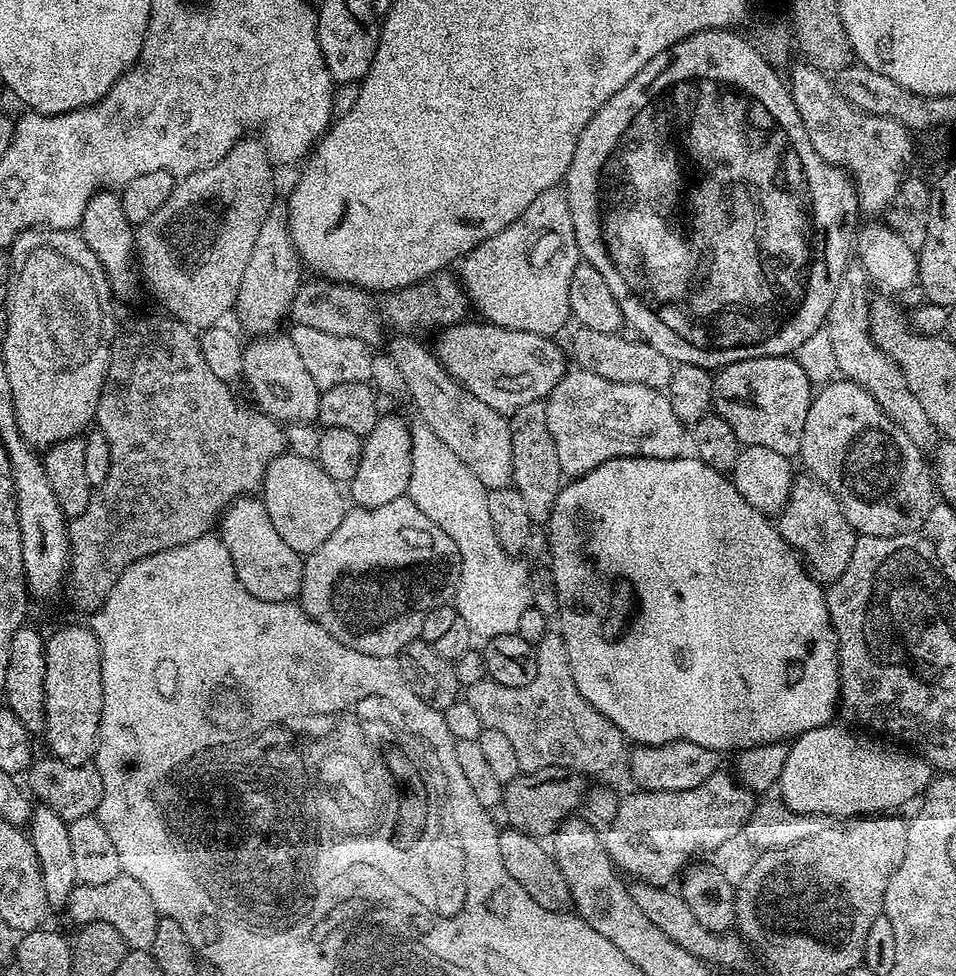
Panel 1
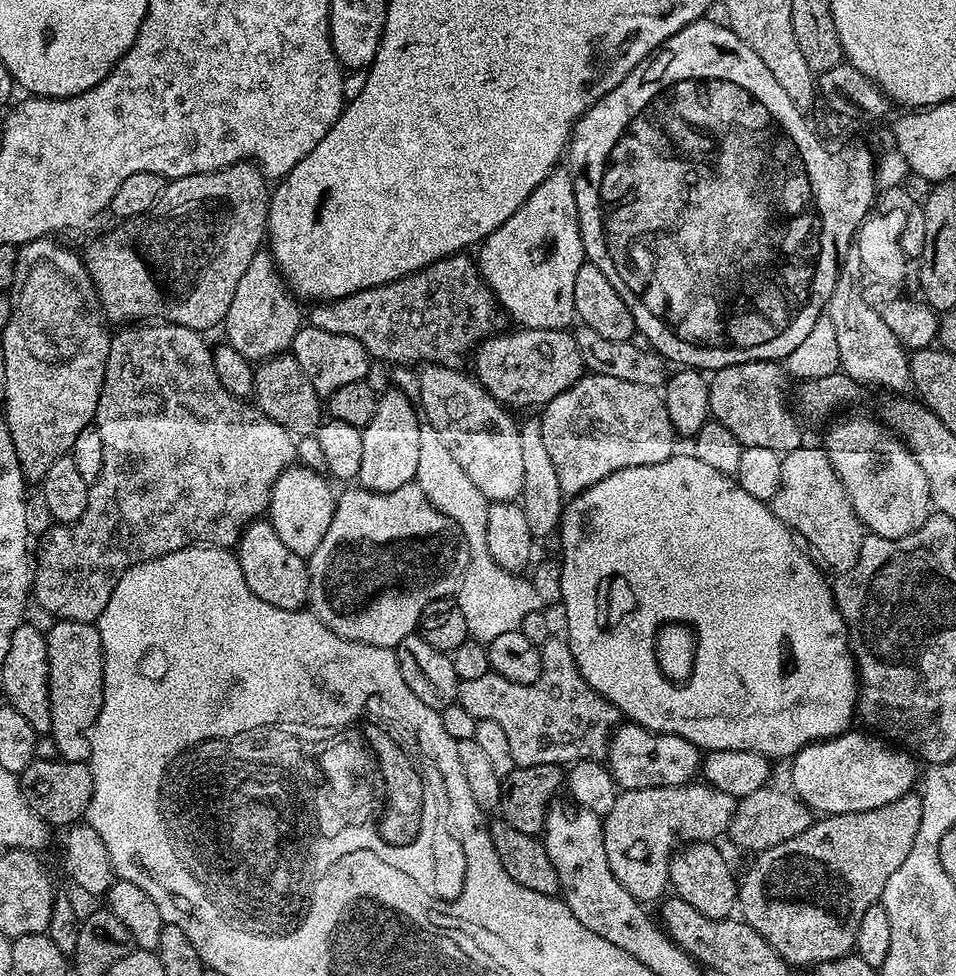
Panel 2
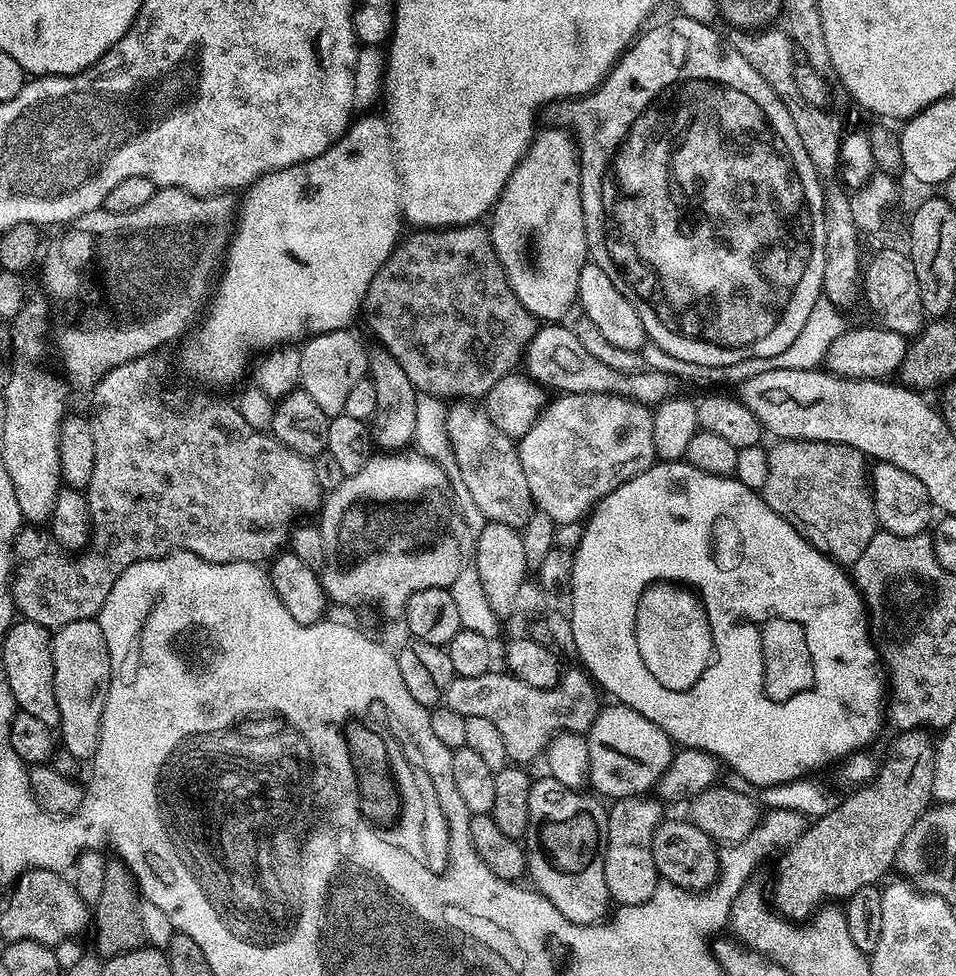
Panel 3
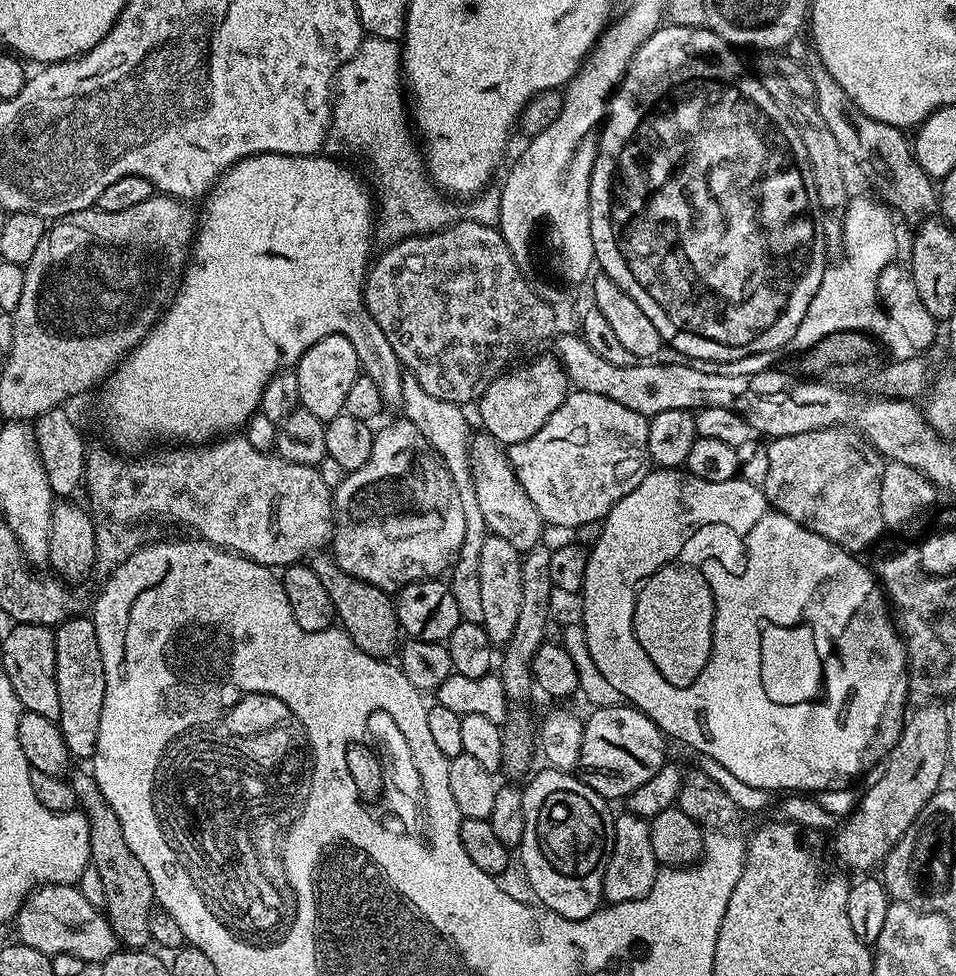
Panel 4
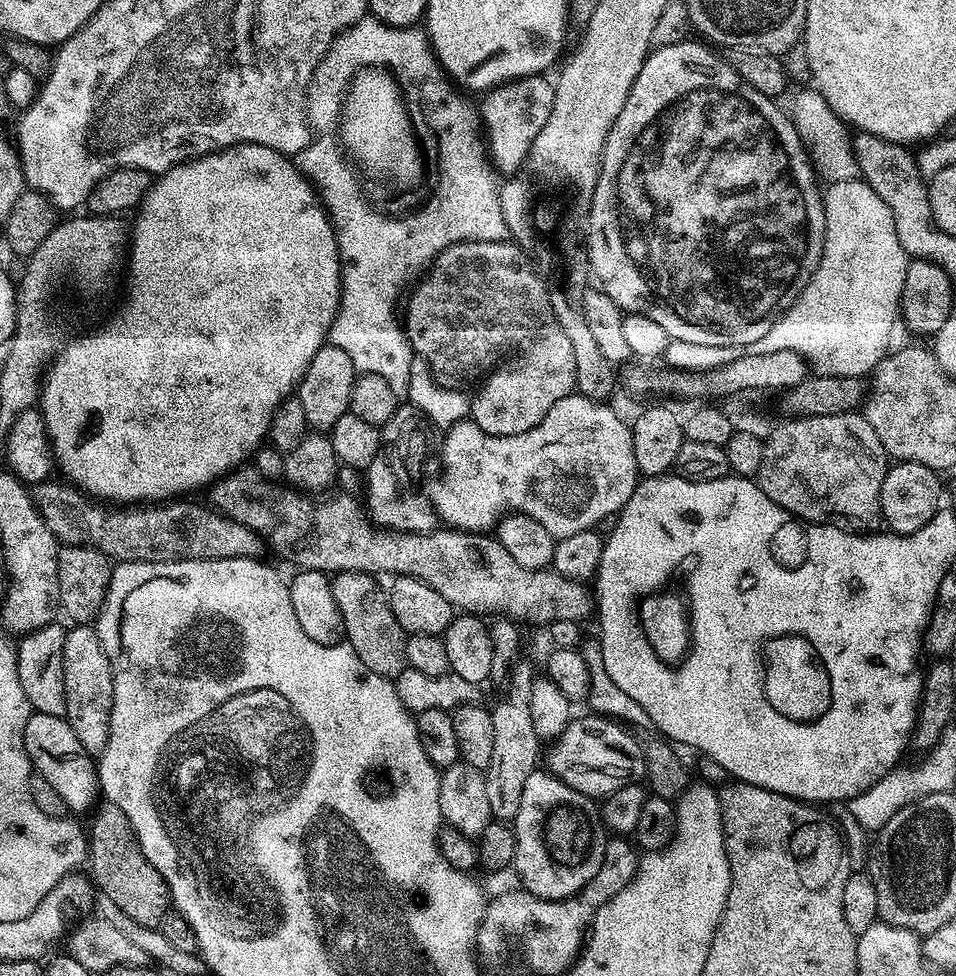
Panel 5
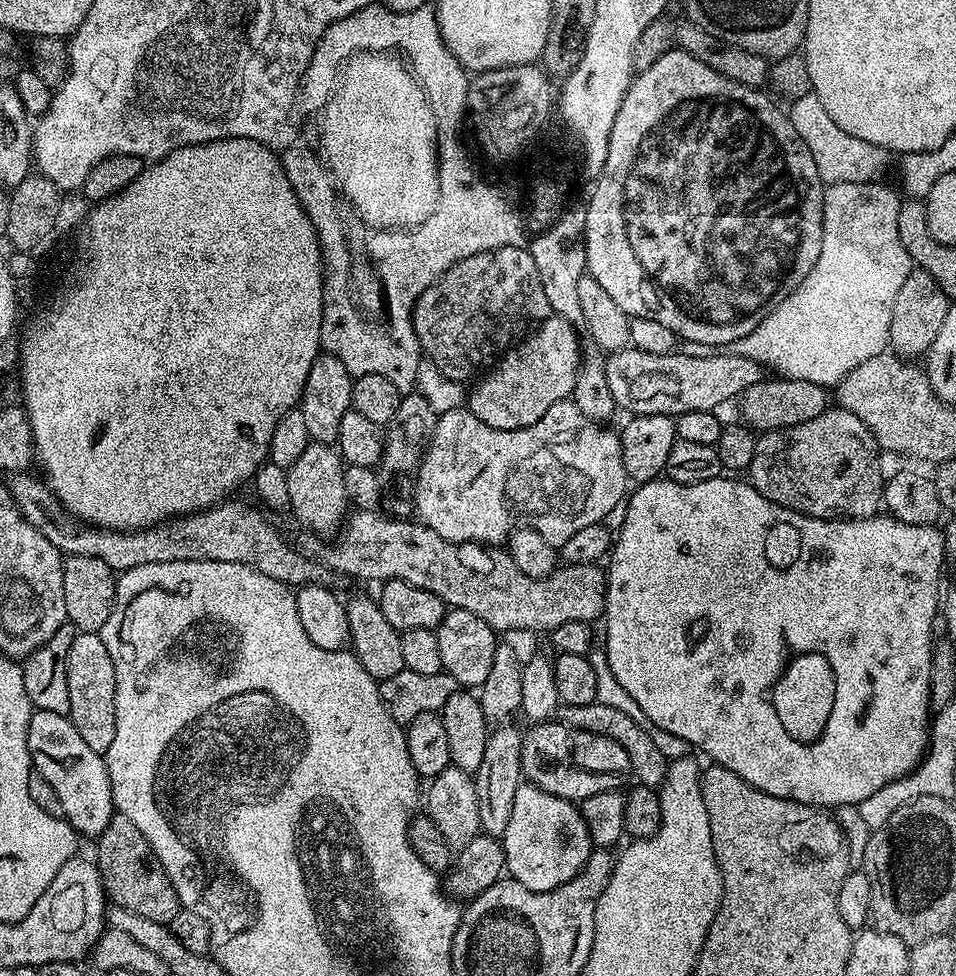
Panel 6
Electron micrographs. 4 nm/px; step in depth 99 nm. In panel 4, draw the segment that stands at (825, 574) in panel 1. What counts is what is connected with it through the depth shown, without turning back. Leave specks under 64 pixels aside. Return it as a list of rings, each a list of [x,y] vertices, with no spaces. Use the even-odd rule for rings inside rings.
[[[841,426],[810,430],[806,434],[778,436],[768,444],[768,453],[770,466],[762,486],[764,497],[778,511],[786,514],[786,518],[794,518],[794,522],[806,530],[853,554],[864,554],[880,535],[885,535],[886,529],[882,522],[882,474],[886,461],[880,451],[859,432]]]

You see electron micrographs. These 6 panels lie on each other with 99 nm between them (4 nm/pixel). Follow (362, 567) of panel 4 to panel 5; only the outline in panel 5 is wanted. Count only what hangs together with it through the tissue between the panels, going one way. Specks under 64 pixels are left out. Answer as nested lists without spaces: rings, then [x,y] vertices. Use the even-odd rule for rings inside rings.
[[[407,402],[397,405],[393,418],[384,424],[381,448],[364,474],[364,506],[373,525],[397,532],[431,532],[437,527],[438,515],[431,495],[420,484],[432,450],[433,433],[420,411]]]

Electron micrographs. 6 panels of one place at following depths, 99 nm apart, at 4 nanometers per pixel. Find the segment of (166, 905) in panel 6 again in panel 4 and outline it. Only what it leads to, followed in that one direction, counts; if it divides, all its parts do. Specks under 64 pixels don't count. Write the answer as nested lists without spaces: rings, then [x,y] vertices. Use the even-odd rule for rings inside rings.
[[[73,771],[70,776],[70,783],[76,795],[77,805],[82,809],[84,817],[88,819],[88,851],[91,867],[98,870],[98,878],[102,878],[102,890],[104,891],[103,913],[108,917],[117,941],[128,950],[144,950],[149,947],[152,935],[150,934],[150,918],[154,911],[154,897],[150,886],[150,876],[146,870],[142,870],[142,864],[134,854],[130,854],[130,848],[126,846],[126,840],[122,834],[122,826],[118,822],[118,816],[106,802],[98,782],[92,777],[91,771]]]

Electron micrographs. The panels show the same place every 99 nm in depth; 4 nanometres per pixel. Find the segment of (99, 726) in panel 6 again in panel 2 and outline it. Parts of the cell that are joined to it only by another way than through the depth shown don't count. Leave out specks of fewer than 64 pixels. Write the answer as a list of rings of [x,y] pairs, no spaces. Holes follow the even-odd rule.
[[[56,620],[52,629],[47,629],[48,637],[48,693],[50,694],[51,736],[60,751],[59,759],[78,762],[92,759],[92,730],[102,710],[104,701],[104,647],[100,631],[95,624]]]

